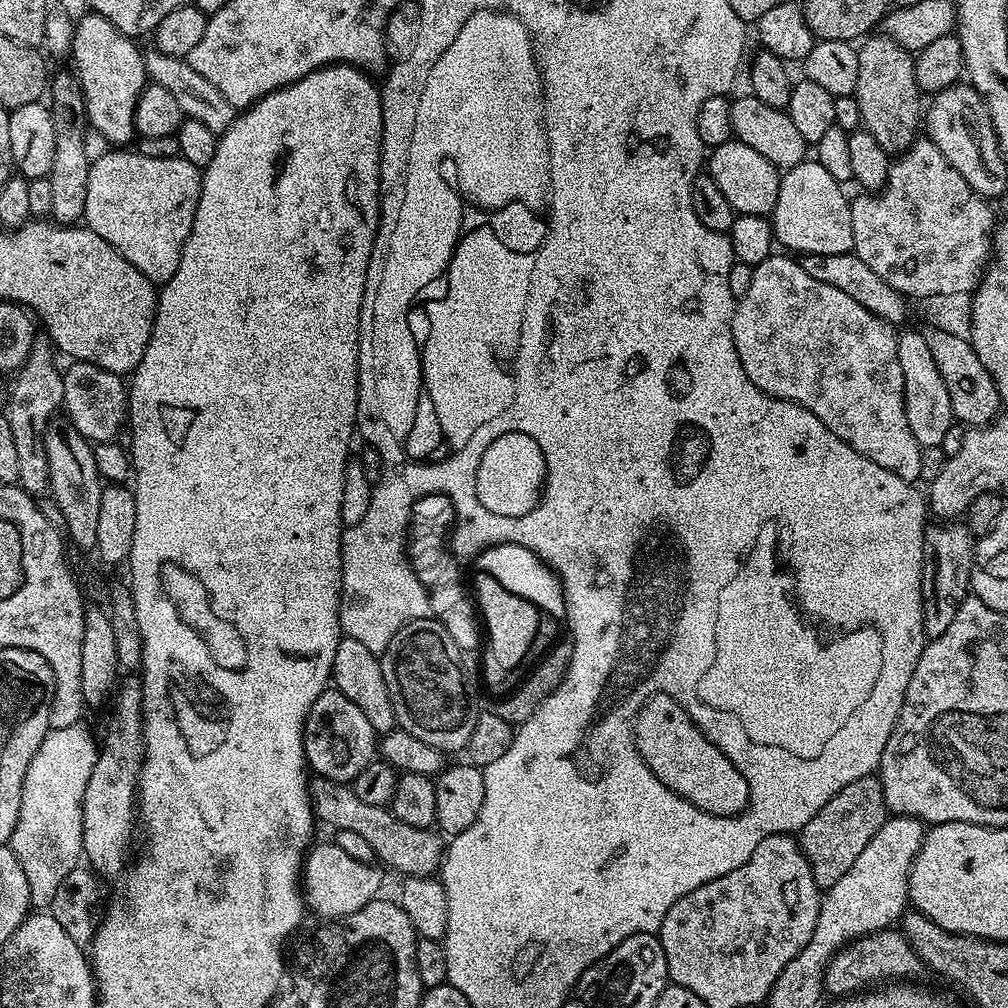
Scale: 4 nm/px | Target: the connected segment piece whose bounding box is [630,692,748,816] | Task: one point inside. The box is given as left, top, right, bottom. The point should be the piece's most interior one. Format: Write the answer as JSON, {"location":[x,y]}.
{"location":[675,750]}

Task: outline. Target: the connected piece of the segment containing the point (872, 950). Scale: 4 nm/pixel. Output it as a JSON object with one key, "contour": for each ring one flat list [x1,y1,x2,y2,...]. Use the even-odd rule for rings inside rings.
{"contour":[[895,927,884,928,881,932,868,935,845,944,834,954,824,971,824,990,829,997,843,998,859,994,869,986,880,986,885,982,912,982,917,978,922,961,910,946,907,936]]}

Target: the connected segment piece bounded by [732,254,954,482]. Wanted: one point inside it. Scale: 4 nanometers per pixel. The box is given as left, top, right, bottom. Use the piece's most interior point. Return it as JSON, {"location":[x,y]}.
{"location":[797,338]}

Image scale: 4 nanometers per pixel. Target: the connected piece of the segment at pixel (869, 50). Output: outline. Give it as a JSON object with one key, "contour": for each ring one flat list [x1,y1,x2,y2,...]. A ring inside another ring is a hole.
{"contour":[[869,35,858,48,858,82,854,95,860,123,874,136,882,150,889,154,903,154,912,147,918,138,919,132,916,131,922,128,922,93,916,85,916,61,913,53,888,35,876,35]]}

